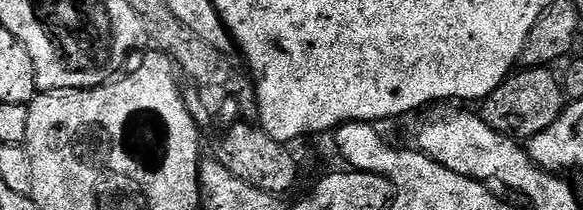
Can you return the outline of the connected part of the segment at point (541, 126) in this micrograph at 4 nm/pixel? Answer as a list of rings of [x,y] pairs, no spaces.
[[[523,68],[508,76],[491,95],[482,99],[481,117],[493,132],[507,138],[526,140],[545,132],[557,120],[565,99],[559,87],[558,77],[547,68]]]

